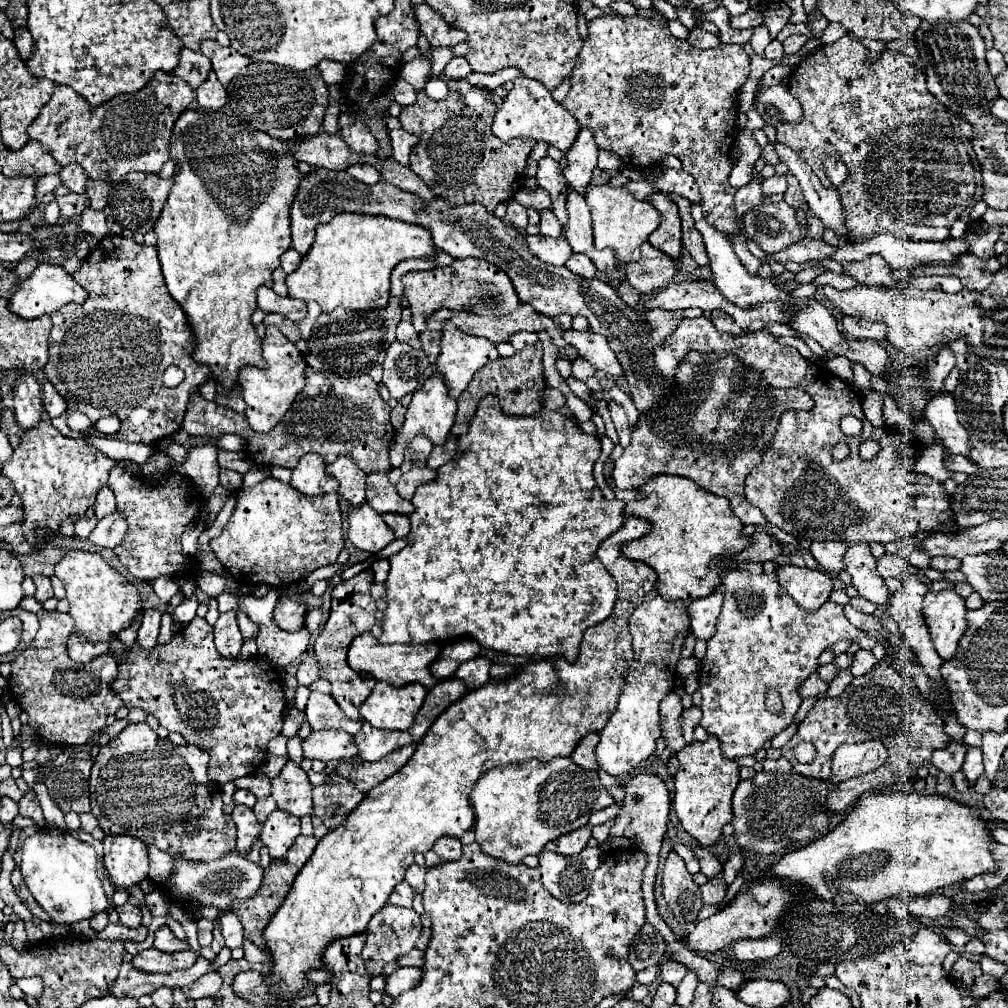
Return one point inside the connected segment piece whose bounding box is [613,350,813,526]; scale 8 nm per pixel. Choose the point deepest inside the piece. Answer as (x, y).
(708, 431)

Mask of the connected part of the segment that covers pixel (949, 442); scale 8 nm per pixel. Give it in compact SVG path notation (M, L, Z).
M939 394L929 402L929 408L925 408L925 418L937 428L937 436L945 440L945 448L953 454L969 456L973 450L969 432L959 424L957 420L957 406L951 394Z

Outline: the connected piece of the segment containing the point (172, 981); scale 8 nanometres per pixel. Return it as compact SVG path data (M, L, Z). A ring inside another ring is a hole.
M197 958L197 962L189 970L177 970L171 974L147 974L147 972L135 970L129 962L123 962L117 980L109 986L109 994L117 998L121 996L139 998L143 994L151 994L159 986L169 986L169 988L181 986L183 988L211 970L215 970L213 960L207 960L207 958Z

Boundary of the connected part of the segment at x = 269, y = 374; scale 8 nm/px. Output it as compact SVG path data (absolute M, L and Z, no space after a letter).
M267 326L267 334L263 338L263 360L265 366L257 368L257 366L243 366L239 372L239 394L245 400L247 408L245 408L245 416L251 424L251 428L255 432L269 432L281 418L283 414L289 410L289 406L293 404L297 392L301 392L303 384L305 384L305 358L303 354L297 350L297 346L287 340L277 326Z

